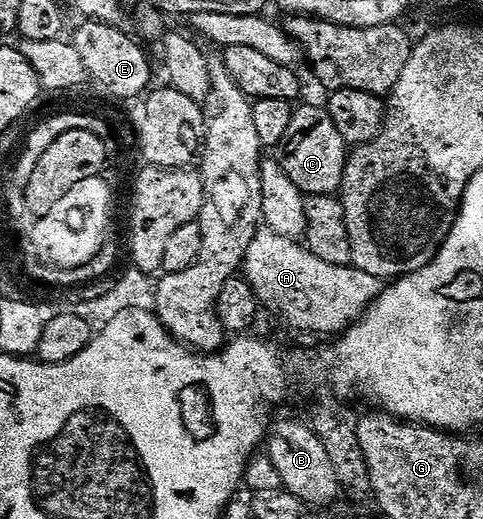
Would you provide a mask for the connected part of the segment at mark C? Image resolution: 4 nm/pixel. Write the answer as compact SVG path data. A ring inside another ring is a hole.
M304 104L293 109L291 124L279 145L279 163L287 178L291 178L291 182L295 182L297 189L305 196L332 196L341 190L347 145L335 122L331 122L328 107Z

